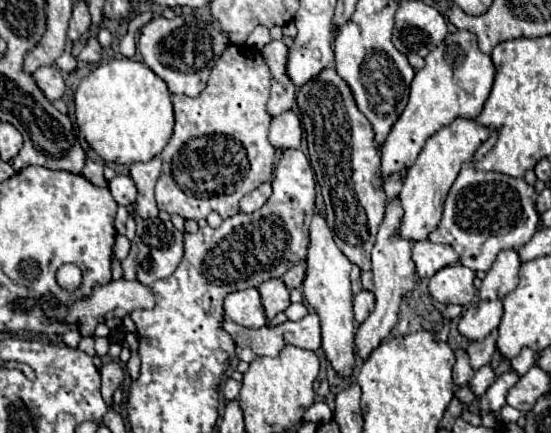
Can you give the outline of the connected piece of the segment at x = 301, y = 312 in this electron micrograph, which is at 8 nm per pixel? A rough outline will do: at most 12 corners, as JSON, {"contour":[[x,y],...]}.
{"contour":[[291,303],[285,309],[289,321],[299,321],[307,315],[303,303]]}

